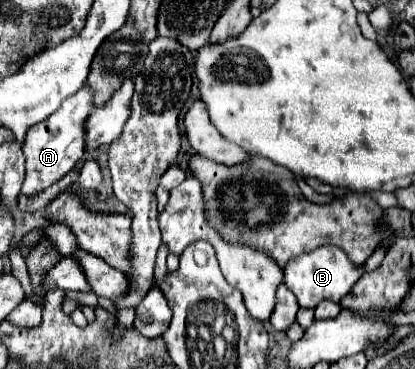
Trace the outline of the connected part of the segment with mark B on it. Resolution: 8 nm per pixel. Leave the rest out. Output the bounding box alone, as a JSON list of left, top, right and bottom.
[283,245,363,309]

